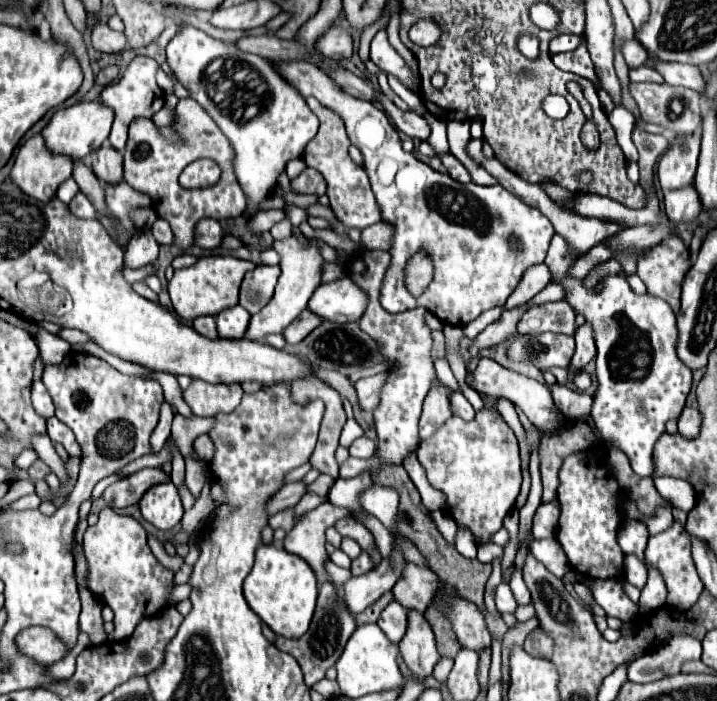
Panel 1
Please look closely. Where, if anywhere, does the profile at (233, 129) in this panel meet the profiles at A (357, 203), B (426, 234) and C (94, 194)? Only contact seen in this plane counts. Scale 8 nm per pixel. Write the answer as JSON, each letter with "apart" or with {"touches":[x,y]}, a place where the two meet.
{"A":{"touches":[318,126]},"B":{"touches":[289,82]},"C":"apart"}

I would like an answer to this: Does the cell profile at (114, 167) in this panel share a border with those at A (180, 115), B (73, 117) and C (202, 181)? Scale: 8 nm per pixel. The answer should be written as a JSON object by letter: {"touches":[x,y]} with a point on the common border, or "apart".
{"A":{"touches":[123,166]},"B":{"touches":[97,149]},"C":"apart"}

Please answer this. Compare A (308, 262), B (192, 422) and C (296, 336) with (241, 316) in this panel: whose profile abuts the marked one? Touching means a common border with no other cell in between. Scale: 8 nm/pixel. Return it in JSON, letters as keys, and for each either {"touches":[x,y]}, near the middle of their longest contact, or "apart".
{"A":{"touches":[247,325]},"B":"apart","C":"apart"}

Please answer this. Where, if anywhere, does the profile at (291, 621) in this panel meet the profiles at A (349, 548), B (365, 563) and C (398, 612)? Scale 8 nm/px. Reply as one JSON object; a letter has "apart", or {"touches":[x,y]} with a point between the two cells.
{"A":"apart","B":"apart","C":"apart"}

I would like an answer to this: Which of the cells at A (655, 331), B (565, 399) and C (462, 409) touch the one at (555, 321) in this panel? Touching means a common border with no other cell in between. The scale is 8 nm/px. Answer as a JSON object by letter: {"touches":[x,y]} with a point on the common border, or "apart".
{"A":{"touches":[570,306]},"B":"apart","C":"apart"}

